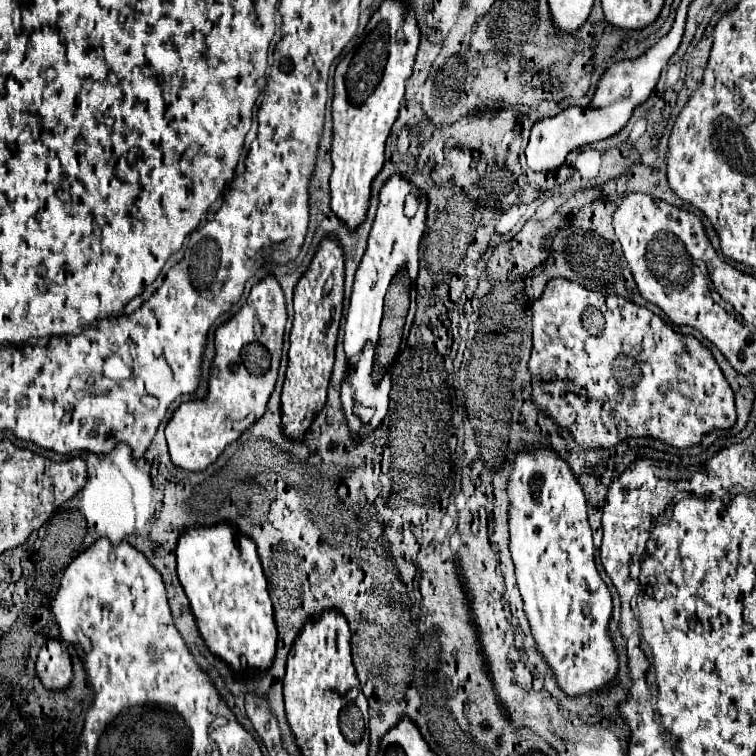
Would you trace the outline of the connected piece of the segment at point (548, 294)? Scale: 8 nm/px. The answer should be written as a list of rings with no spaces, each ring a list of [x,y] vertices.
[[[553,278],[553,282],[547,282],[541,298],[531,302],[531,322],[531,398],[543,414],[549,414],[549,418],[565,428],[585,450],[613,448],[627,438],[639,436],[657,438],[669,446],[685,448],[701,444],[703,436],[711,430],[727,430],[737,422],[733,390],[713,354],[695,336],[675,332],[647,308],[621,296],[589,292],[565,278]]]

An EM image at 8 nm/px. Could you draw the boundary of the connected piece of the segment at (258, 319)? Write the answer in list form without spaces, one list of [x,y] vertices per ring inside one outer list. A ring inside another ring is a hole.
[[[267,276],[253,286],[243,308],[229,322],[217,328],[217,356],[213,364],[219,368],[219,372],[217,376],[211,376],[207,396],[181,404],[165,426],[171,462],[177,468],[191,472],[205,470],[217,460],[227,444],[235,442],[265,414],[267,400],[277,382],[285,324],[287,310],[283,290],[275,276]]]

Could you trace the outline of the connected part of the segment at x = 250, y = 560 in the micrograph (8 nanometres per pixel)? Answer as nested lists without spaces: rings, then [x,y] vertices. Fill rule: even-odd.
[[[233,526],[189,528],[177,544],[179,582],[189,598],[197,630],[209,652],[223,660],[235,674],[241,660],[249,660],[255,674],[269,670],[277,648],[277,626],[257,548],[251,538],[237,534]]]

